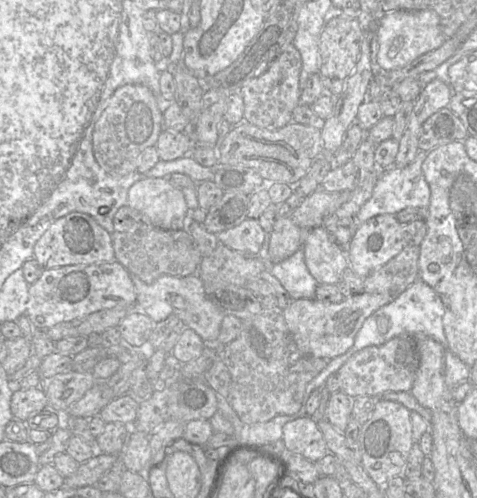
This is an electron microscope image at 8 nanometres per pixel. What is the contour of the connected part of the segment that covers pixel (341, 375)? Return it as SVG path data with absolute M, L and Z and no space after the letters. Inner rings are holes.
M398 336L380 346L368 346L352 355L337 371L341 390L350 398L379 397L386 392L410 392L419 366L413 336Z

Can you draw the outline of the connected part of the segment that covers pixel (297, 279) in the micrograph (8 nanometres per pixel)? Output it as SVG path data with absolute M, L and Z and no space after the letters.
M267 233L258 253L259 258L265 263L265 269L270 270L279 280L292 300L314 298L318 283L306 266L303 249L297 250L282 262L273 264L268 257L269 240L270 233Z

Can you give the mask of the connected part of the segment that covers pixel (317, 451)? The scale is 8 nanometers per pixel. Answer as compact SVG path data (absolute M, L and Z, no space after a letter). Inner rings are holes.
M310 416L286 423L282 440L290 453L301 455L312 462L317 462L329 453L317 422Z

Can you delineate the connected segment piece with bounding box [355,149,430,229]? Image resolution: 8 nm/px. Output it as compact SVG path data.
M419 149L415 159L407 166L403 168L391 166L380 174L370 199L360 208L355 218L355 229L358 229L364 222L378 215L396 215L405 208L429 206L430 187L422 171L422 164L426 159L427 153Z

